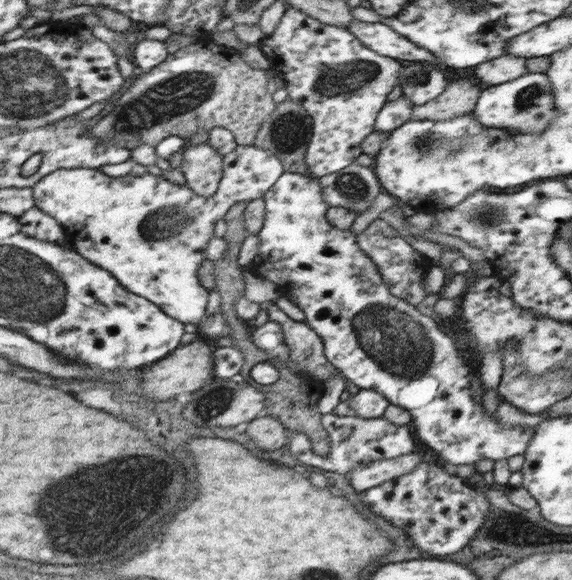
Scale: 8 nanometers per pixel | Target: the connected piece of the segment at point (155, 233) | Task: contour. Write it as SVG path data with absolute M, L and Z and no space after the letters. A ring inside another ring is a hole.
M236 145L236 146L235 146L235 148L234 148L234 149L233 149L233 150L232 150L232 151L231 151L231 152L229 152L229 153L227 153L227 154L226 154L226 155L225 155L225 156L224 156L224 157L223 157L223 159L222 159L222 179L221 179L221 180L220 180L220 181L219 181L219 182L218 182L218 187L217 187L217 190L216 190L216 191L215 191L215 192L214 192L214 195L208 195L208 196L207 196L207 197L201 197L201 196L200 196L200 195L198 195L198 194L197 194L197 193L195 193L195 192L194 192L194 190L191 190L191 189L189 189L189 188L188 188L188 187L187 187L187 186L185 186L185 185L183 185L183 186L179 186L179 185L176 185L176 184L175 184L175 183L172 183L172 182L171 182L171 181L167 181L167 179L164 179L164 178L163 178L163 177L162 177L162 176L156 176L156 177L155 177L155 175L151 175L151 174L149 174L149 173L148 173L148 174L147 174L147 175L143 175L143 176L126 176L126 177L117 177L117 178L113 178L113 177L110 177L110 176L109 176L109 175L106 175L106 173L103 173L103 170L98 170L98 169L89 169L89 168L79 168L79 169L59 169L59 170L57 170L57 171L54 171L54 172L53 172L53 173L50 173L50 175L49 175L49 176L46 176L46 177L43 177L43 180L42 180L42 181L39 181L39 184L38 184L38 185L35 185L35 187L34 187L34 198L35 198L35 205L36 205L36 206L37 206L37 207L38 207L38 208L39 208L39 209L42 209L42 210L43 210L43 211L44 211L44 212L45 212L45 213L48 213L48 214L51 214L51 215L52 215L52 216L53 216L53 217L55 217L55 219L57 219L57 221L59 221L59 223L60 223L60 224L61 224L61 225L63 225L63 227L64 227L64 228L65 228L65 229L66 229L66 237L67 237L67 238L68 238L68 241L70 241L70 245L72 245L72 247L74 247L74 250L75 250L75 251L76 251L76 252L79 252L79 253L80 253L80 254L81 254L81 255L82 255L82 256L83 256L83 257L86 257L86 258L87 258L87 259L88 259L88 260L89 260L89 261L91 261L91 262L93 262L93 263L94 263L94 264L95 264L95 265L98 265L98 266L99 266L99 267L102 267L102 268L103 268L103 269L106 269L106 270L107 270L107 271L110 271L110 272L111 272L111 273L112 273L112 274L113 274L113 275L114 275L114 276L115 276L115 277L116 277L116 278L117 278L117 279L118 279L118 280L119 280L119 281L120 281L120 282L122 282L122 284L123 284L123 285L124 285L124 286L126 286L126 288L127 288L127 289L130 289L130 290L131 290L131 291L132 291L132 292L133 292L133 293L136 293L136 294L139 294L139 295L140 295L140 296L141 296L141 297L145 297L145 298L147 298L147 299L148 299L148 300L149 300L149 301L153 301L153 302L155 302L155 305L158 305L158 306L159 306L159 307L160 307L160 308L161 308L161 309L162 309L162 310L165 310L165 311L166 311L166 312L167 312L167 313L168 313L168 314L170 314L170 316L171 316L171 317L174 317L174 318L175 318L175 319L176 319L176 320L177 320L177 321L180 321L180 322L183 322L183 323L184 323L184 324L186 324L186 323L190 323L190 324L196 324L196 325L198 325L198 324L199 324L199 323L200 323L200 321L201 321L201 319L202 319L202 318L203 318L203 317L204 317L204 316L205 316L205 313L206 313L206 305L207 305L207 303L209 303L209 291L208 291L208 290L206 290L206 289L205 289L205 288L204 288L204 287L201 287L201 285L199 285L199 280L198 280L198 279L197 279L197 268L198 268L198 267L199 267L199 263L201 263L201 261L203 261L203 245L205 245L205 243L207 243L207 239L209 239L209 237L211 237L211 227L213 227L213 223L215 223L215 221L217 221L217 219L221 219L221 215L225 215L225 213L227 213L227 209L229 209L229 207L231 207L231 205L235 205L235 203L241 203L241 201L253 201L253 200L254 200L254 199L257 199L257 198L258 198L258 197L262 197L262 196L263 196L263 195L264 195L264 194L265 194L265 193L266 193L266 192L267 192L267 191L269 191L269 189L270 189L270 188L271 188L271 187L273 187L273 186L274 186L274 185L275 185L275 184L276 184L276 183L277 183L277 182L278 182L278 178L279 178L279 177L280 177L280 176L282 176L282 173L283 173L283 168L282 168L282 164L281 164L281 159L279 159L279 158L278 158L278 157L275 157L275 156L274 156L274 155L273 155L273 154L271 154L271 153L269 153L269 152L268 152L268 151L267 151L267 150L264 150L264 149L261 149L261 148L258 148L258 147L255 147L255 146L254 146L254 145ZM189 235L191 235L191 237L193 237L193 235L195 235L195 237L197 237L197 243L195 243L195 245L181 245L181 241L185 241L185 239L187 239L187 237L189 237Z

